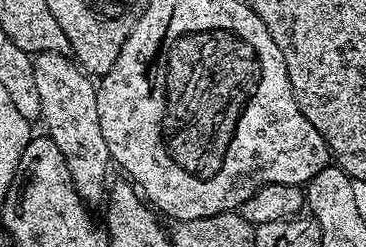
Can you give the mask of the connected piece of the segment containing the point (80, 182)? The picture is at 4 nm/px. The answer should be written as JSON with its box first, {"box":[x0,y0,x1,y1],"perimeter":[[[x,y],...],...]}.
{"box":[32,53,110,207],"perimeter":[[[62,53],[35,54],[32,66],[40,96],[40,117],[48,128],[46,136],[58,143],[58,151],[66,159],[66,167],[70,167],[70,179],[80,198],[95,207],[105,200],[110,166],[106,139],[102,139],[102,123],[98,123],[97,82],[71,56]]]}

